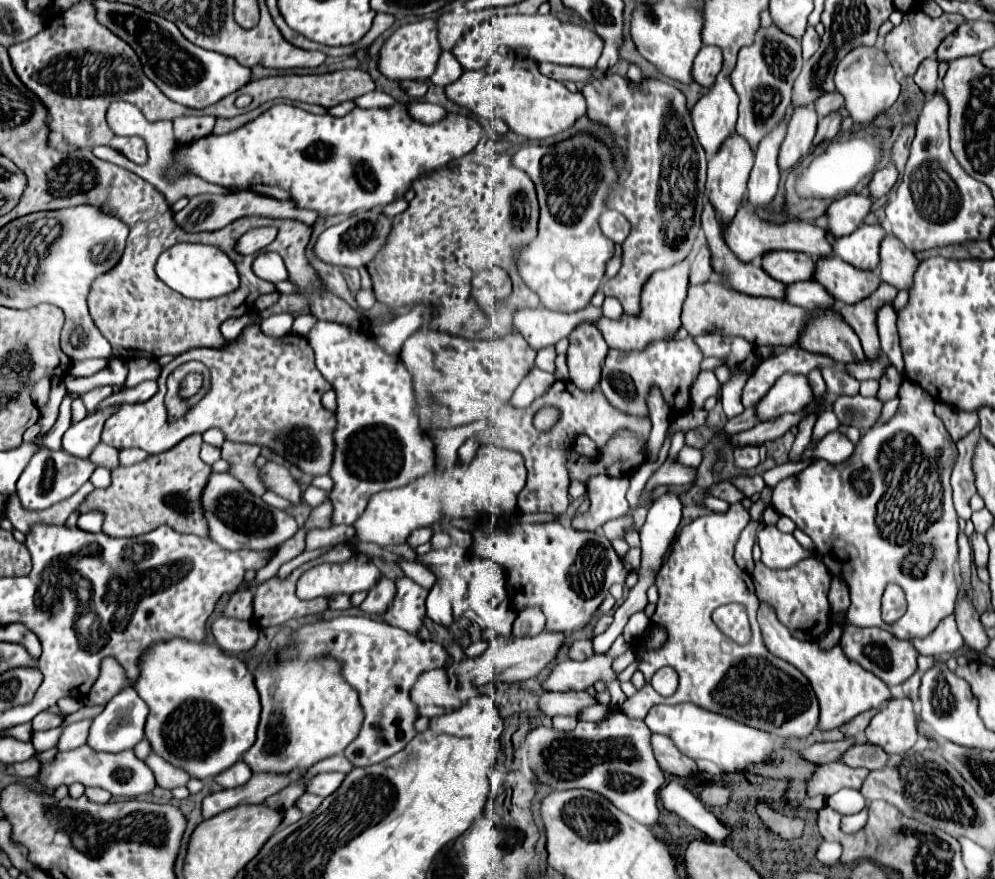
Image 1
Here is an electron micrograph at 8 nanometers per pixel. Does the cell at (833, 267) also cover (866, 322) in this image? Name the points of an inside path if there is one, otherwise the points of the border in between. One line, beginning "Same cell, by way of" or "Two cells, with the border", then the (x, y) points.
Two cells, with the border (838, 304), (853, 304), (856, 302), (861, 302), (862, 300), (865, 300), (868, 296), (871, 296), (880, 287), (880, 284), (883, 283)

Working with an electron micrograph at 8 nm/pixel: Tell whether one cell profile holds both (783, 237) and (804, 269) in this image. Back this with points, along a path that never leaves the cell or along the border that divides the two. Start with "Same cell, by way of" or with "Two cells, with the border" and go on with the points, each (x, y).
Two cells, with the border (760, 260), (761, 257), (768, 254), (768, 252), (775, 252), (780, 250), (803, 252), (804, 254), (808, 254), (808, 256), (817, 259)

